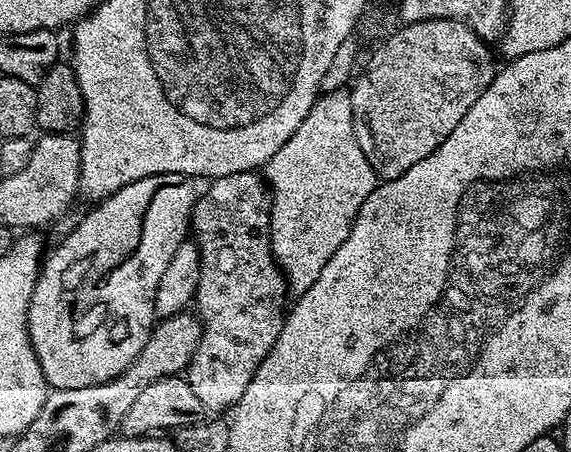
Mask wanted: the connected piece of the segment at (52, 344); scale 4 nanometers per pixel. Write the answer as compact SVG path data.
M157 174L149 178L141 178L121 190L117 190L112 196L106 196L104 200L98 201L94 207L87 211L85 218L81 218L77 230L73 230L73 234L69 234L64 240L58 241L54 245L55 249L52 252L50 249L49 255L42 261L39 277L29 302L27 333L31 339L36 360L43 371L43 376L52 389L80 388L81 386L93 386L106 380L112 380L135 361L137 354L141 354L141 350L145 346L145 342L149 338L152 327L157 320L155 314L157 282L161 282L161 273L165 270L165 266L169 264L169 258L173 258L173 250L177 250L177 246L189 232L191 208L195 205L197 199L197 187L195 188L195 184L196 181L185 174Z

